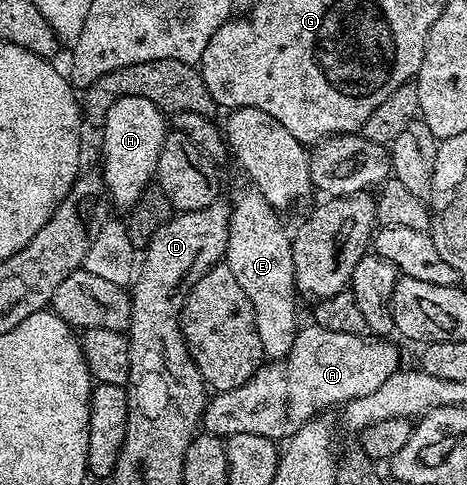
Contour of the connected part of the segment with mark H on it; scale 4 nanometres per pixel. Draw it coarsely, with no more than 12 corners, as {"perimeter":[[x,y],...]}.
{"perimeter":[[148,98],[112,102],[102,132],[108,200],[130,209],[168,131]]}

